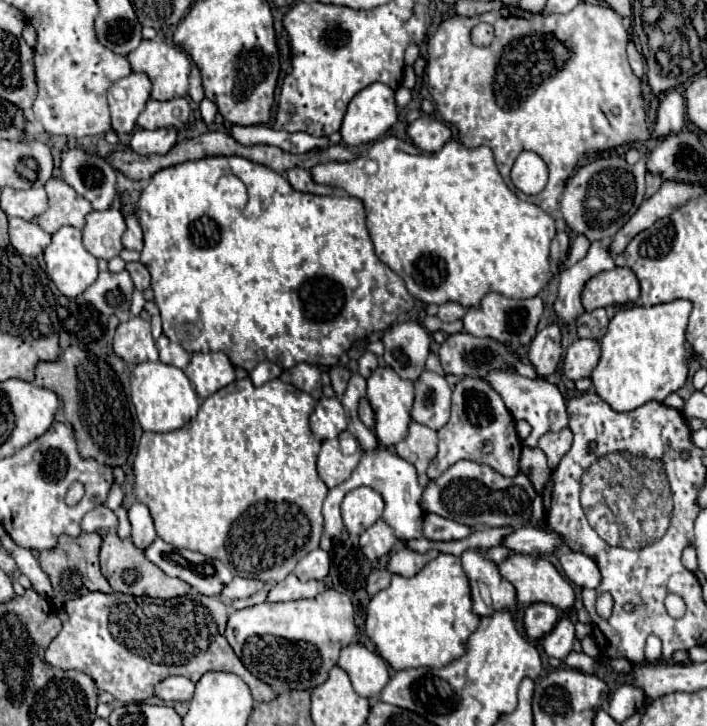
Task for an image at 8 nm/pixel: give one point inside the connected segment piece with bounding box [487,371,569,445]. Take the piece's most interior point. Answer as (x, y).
(538, 401)

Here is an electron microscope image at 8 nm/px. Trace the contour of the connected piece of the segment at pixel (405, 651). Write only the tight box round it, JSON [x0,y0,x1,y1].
[365,555,479,669]

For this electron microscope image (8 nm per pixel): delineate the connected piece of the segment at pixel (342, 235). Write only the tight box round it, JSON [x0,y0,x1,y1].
[137,157,415,371]

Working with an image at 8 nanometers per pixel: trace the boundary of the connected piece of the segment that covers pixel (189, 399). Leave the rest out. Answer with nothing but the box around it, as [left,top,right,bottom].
[131,361,199,431]

